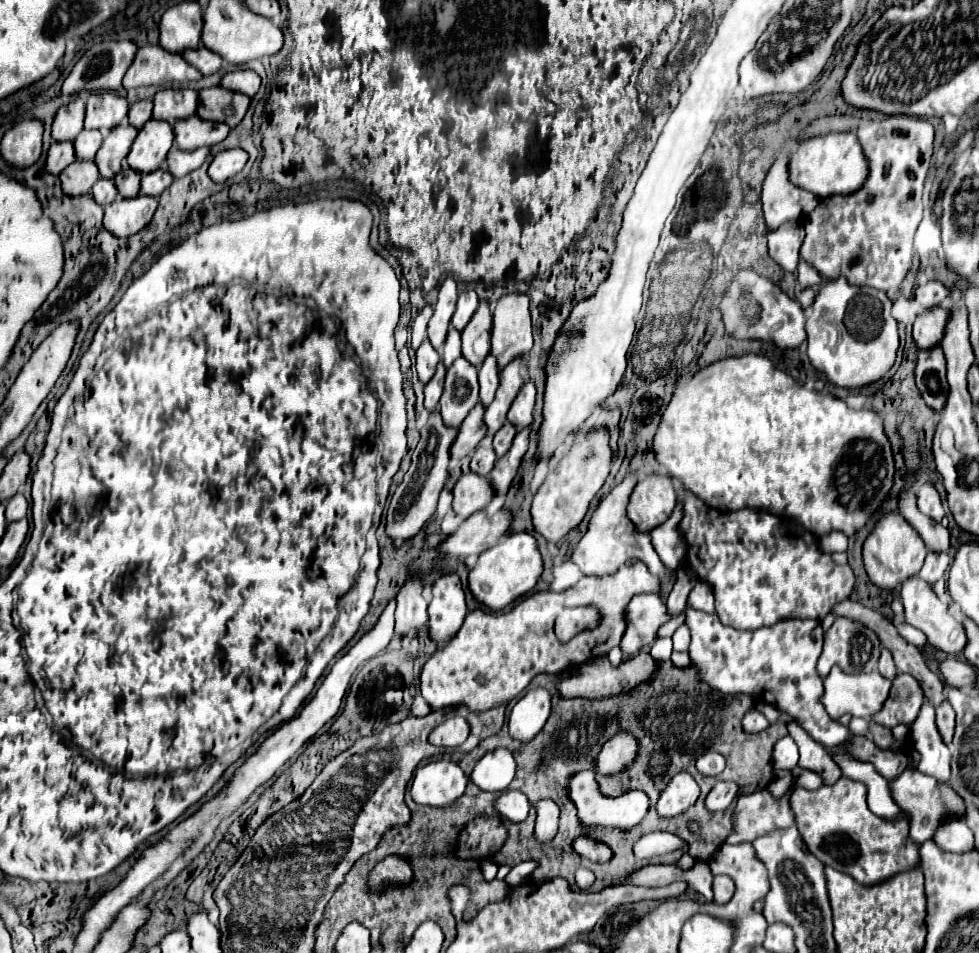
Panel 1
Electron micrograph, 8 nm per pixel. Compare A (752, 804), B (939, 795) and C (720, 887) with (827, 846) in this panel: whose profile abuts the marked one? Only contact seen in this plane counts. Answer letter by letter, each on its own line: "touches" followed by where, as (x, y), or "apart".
A: touches (791, 808)
B: touches (908, 829)
C: apart

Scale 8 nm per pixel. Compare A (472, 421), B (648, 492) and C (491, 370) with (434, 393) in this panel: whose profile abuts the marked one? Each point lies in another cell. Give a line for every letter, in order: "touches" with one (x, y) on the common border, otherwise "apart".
A: apart
B: apart
C: apart

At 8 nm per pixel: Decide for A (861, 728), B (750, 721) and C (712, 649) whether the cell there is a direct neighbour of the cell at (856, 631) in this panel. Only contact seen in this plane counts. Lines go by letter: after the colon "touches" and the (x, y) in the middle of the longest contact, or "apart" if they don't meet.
A: apart
B: apart
C: touches (819, 657)

